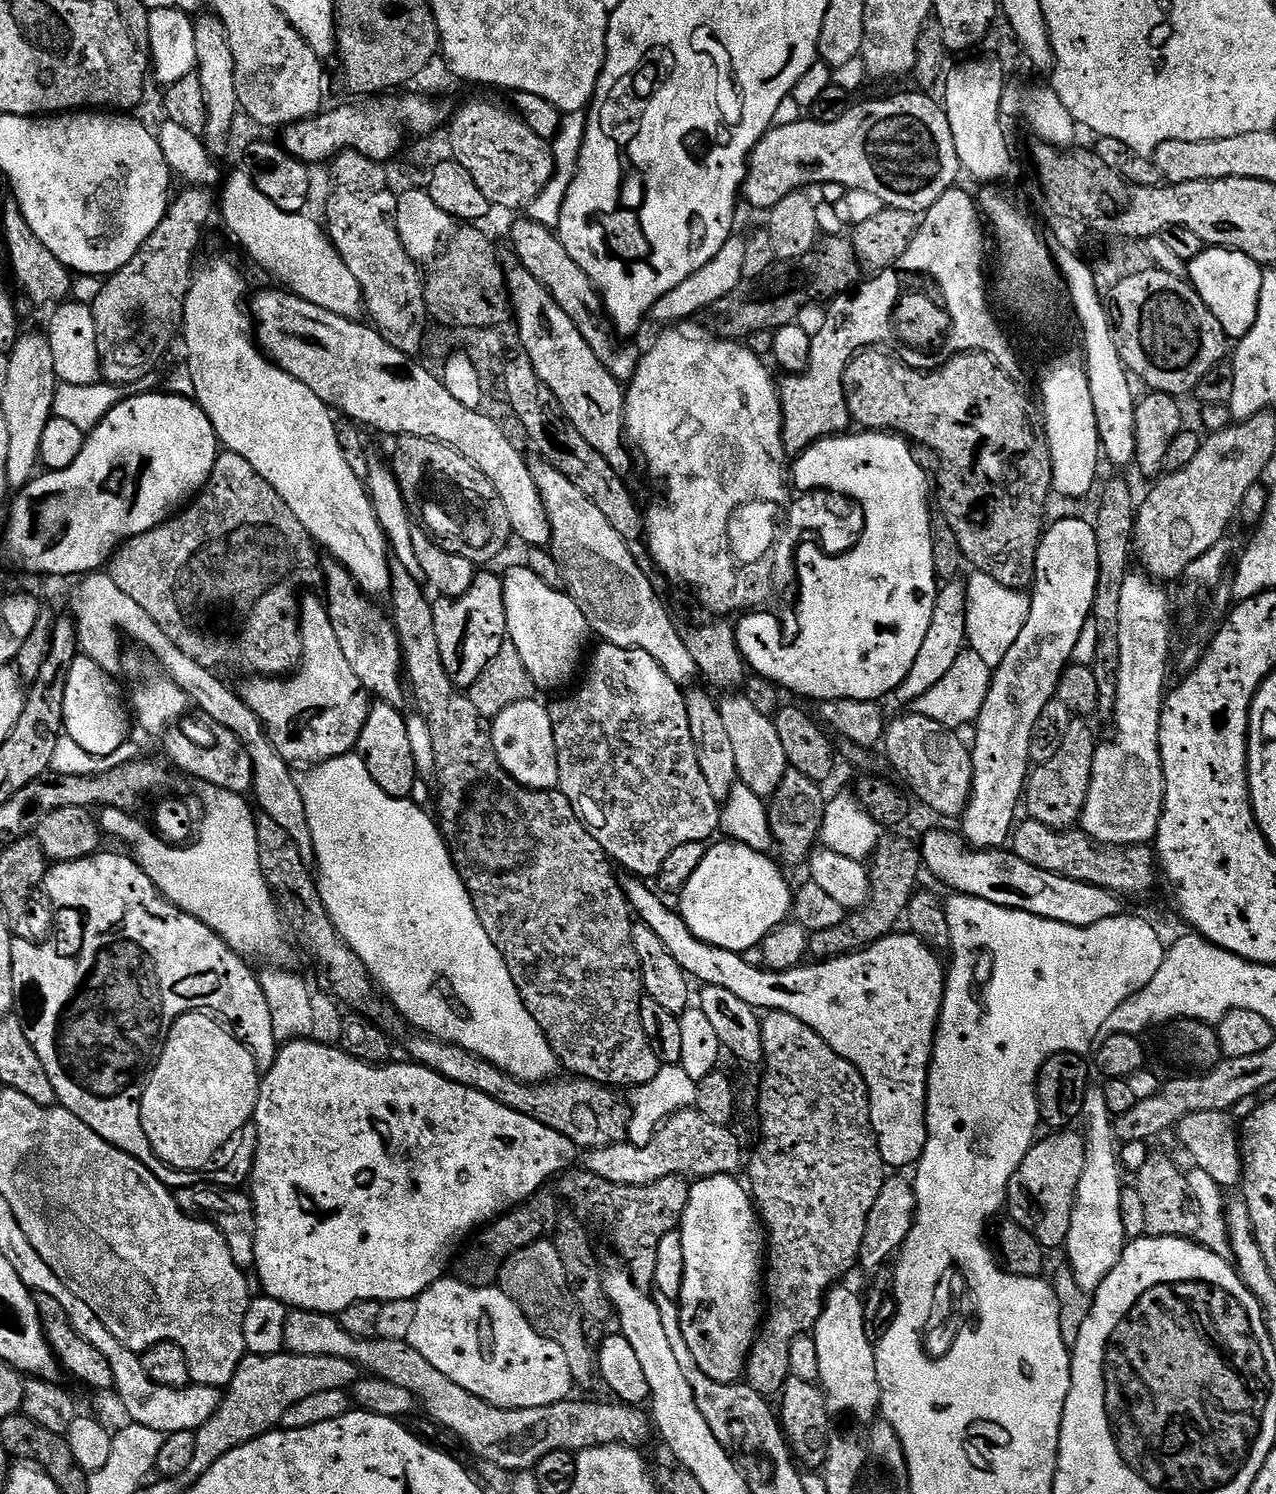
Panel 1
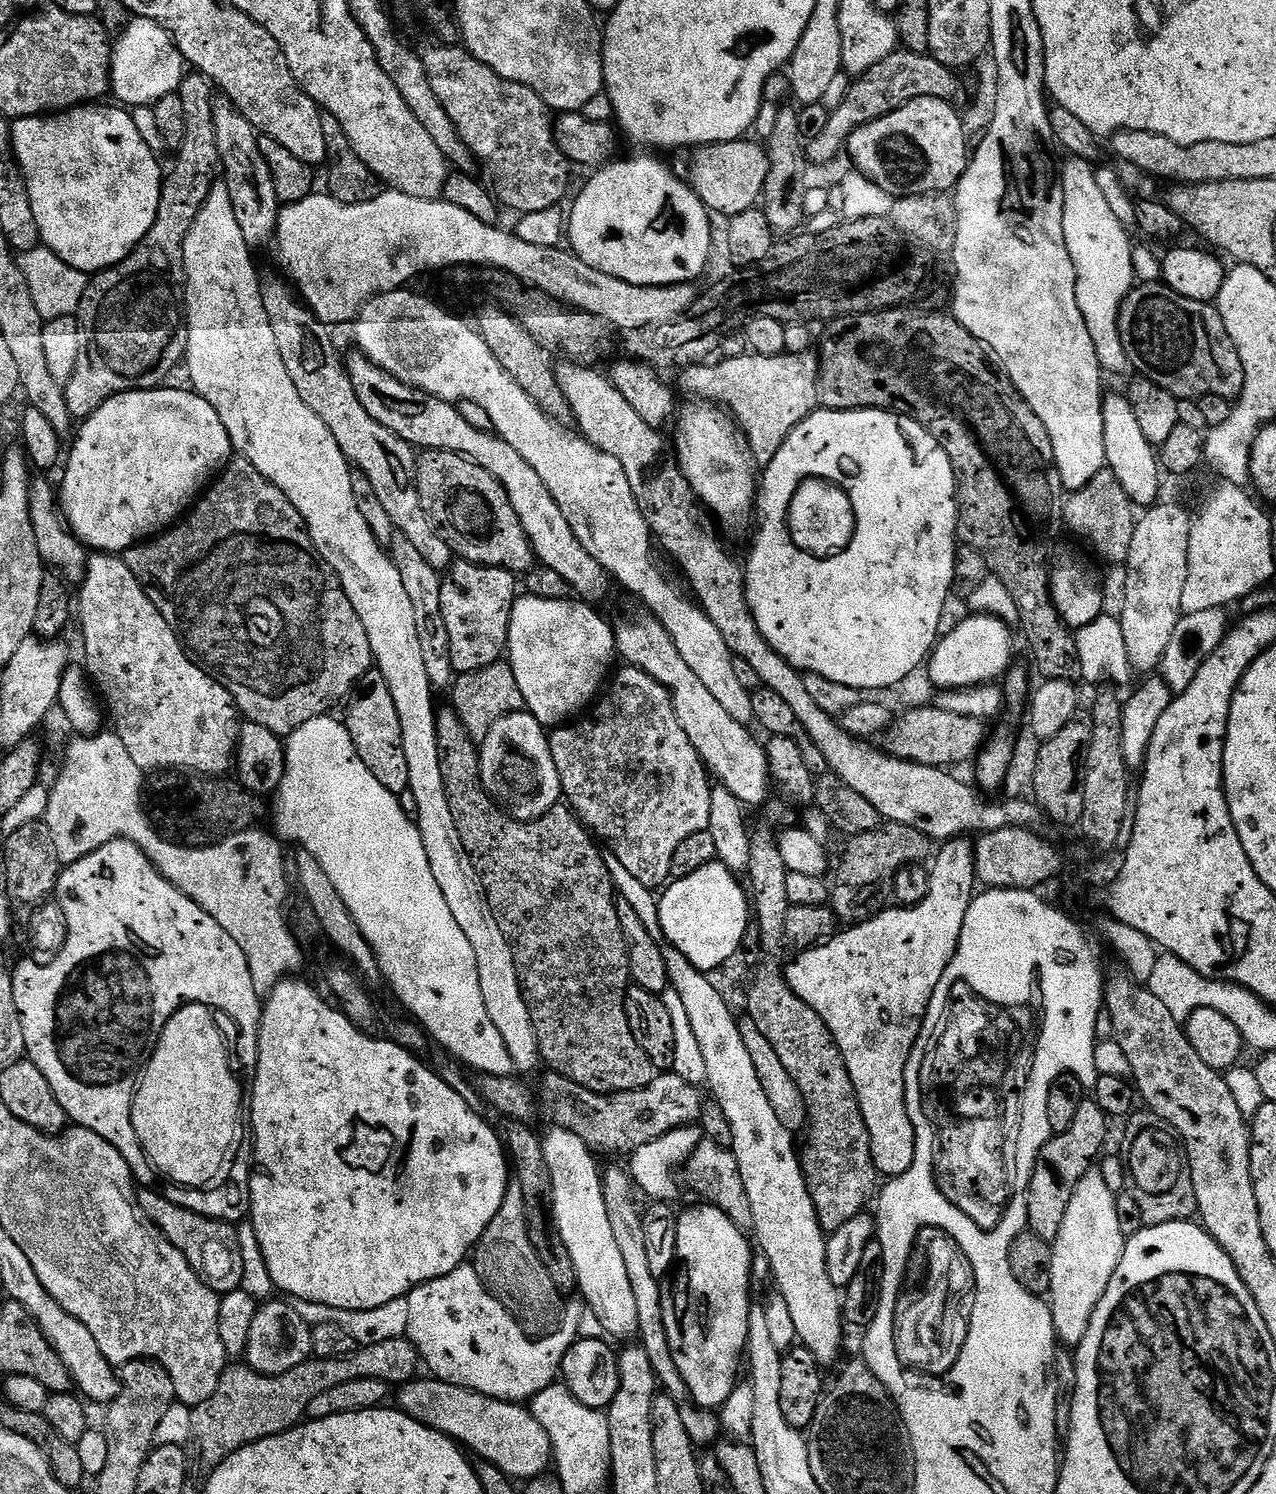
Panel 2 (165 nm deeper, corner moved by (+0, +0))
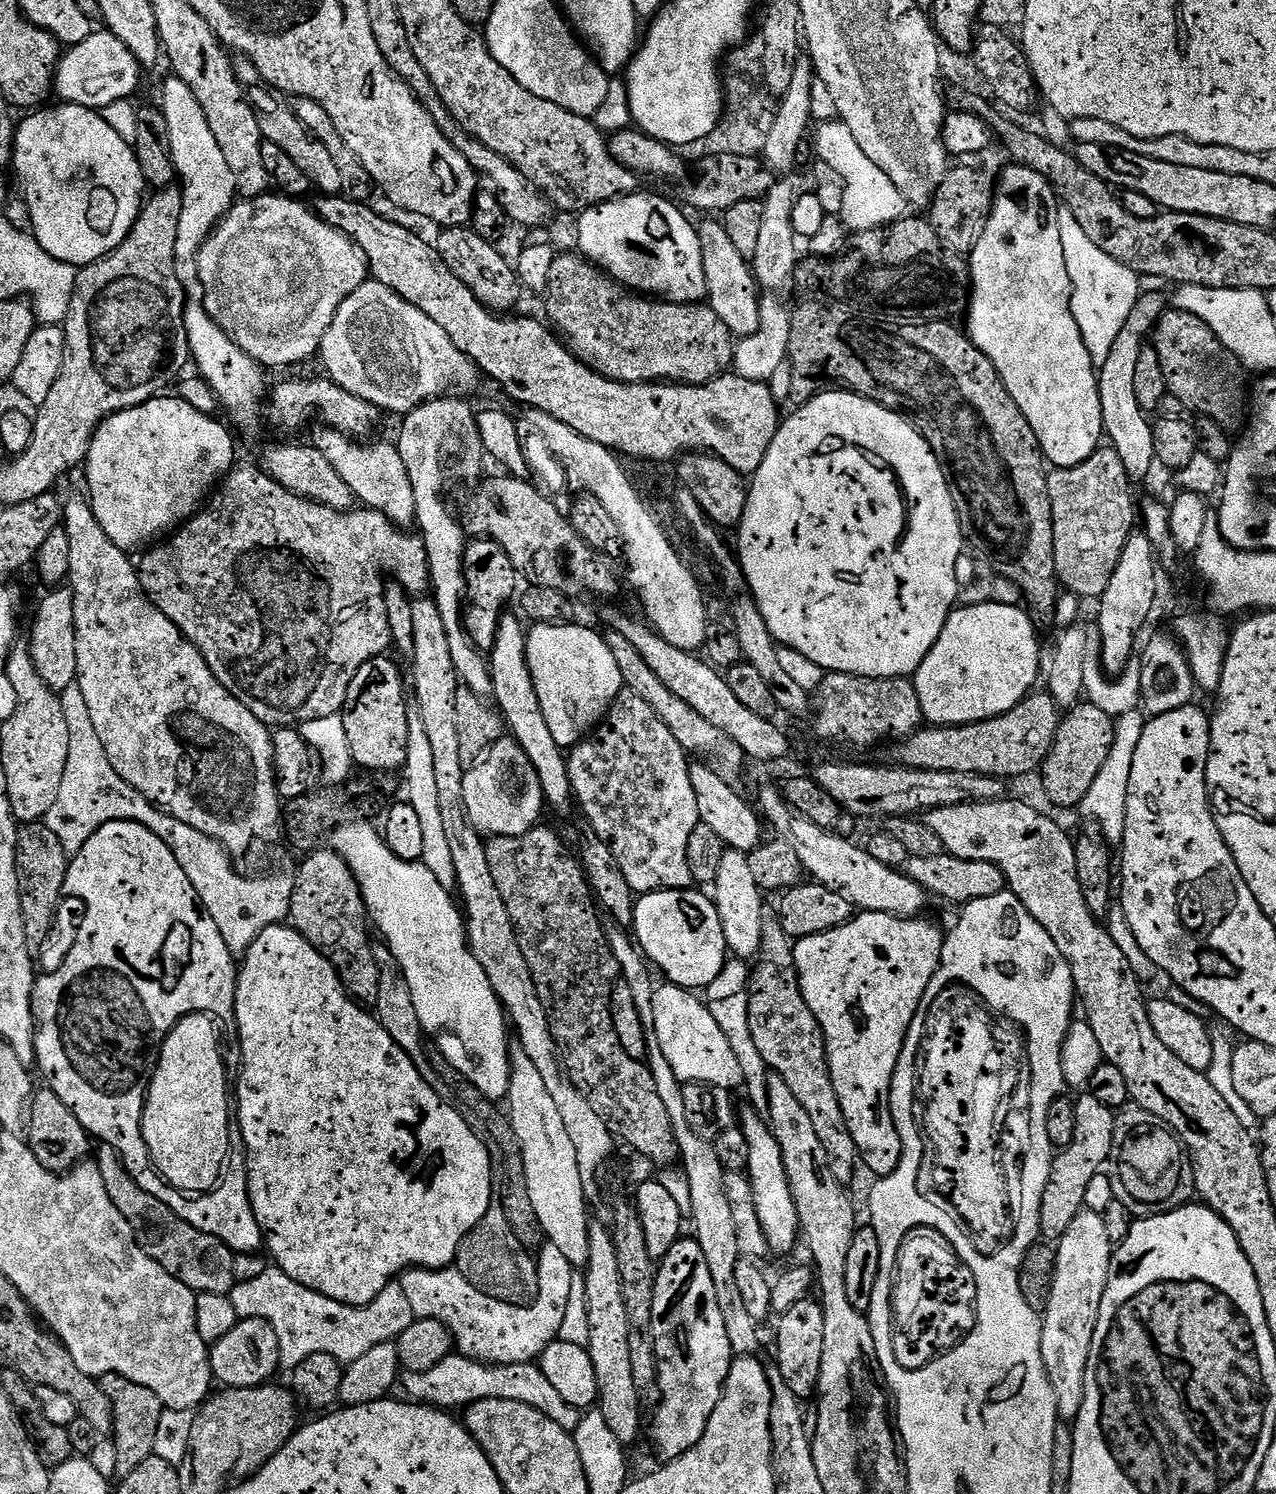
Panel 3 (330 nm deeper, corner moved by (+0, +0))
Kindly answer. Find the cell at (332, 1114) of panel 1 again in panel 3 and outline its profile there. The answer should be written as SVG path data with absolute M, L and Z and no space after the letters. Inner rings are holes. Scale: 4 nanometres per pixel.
M287 923L272 924L266 930L262 930L262 934L258 934L258 938L254 938L254 942L250 945L248 951L244 953L236 977L235 1024L237 1030L240 1031L240 1056L244 1059L244 1065L240 1068L240 1081L237 1084L235 1081L234 1084L234 1116L237 1121L240 1119L238 1131L244 1140L244 1150L248 1158L248 1197L250 1198L250 1206L254 1210L254 1218L258 1218L260 1231L264 1233L266 1252L268 1248L269 1254L276 1259L273 1260L275 1267L280 1268L286 1274L290 1274L290 1278L294 1278L294 1282L298 1282L318 1294L326 1294L326 1298L334 1298L334 1302L342 1302L355 1308L361 1308L370 1302L374 1302L374 1298L378 1298L378 1294L382 1294L382 1290L386 1290L388 1284L393 1283L397 1277L407 1272L410 1268L437 1269L449 1267L455 1261L466 1234L470 1234L470 1230L474 1230L478 1226L478 1222L482 1222L484 1215L494 1206L492 1156L488 1153L487 1146L484 1145L487 1143L473 1130L470 1121L460 1113L459 1107L453 1106L451 1108L446 1102L447 1099L435 1092L423 1080L422 1074L415 1068L414 1062L403 1052L403 1048L398 1046L397 1042L394 1042L390 1034L380 1025L376 1016L367 1007L361 1006L344 991L344 984L338 978L338 974L329 960L321 952L314 950L314 946L310 946L310 942L306 942L304 935Z

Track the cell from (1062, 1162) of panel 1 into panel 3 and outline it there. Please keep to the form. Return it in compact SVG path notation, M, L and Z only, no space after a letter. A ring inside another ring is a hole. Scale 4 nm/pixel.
M1091 1094L1081 1096L1084 1097L1076 1100L1078 1126L1074 1128L1074 1142L1055 1153L1050 1178L1046 1182L1046 1194L1042 1194L1040 1234L1048 1242L1061 1240L1066 1230L1070 1230L1070 1222L1074 1222L1074 1218L1085 1211L1084 1199L1090 1180L1100 1174L1112 1159L1116 1112L1102 1106L1102 1102L1098 1102L1098 1098Z

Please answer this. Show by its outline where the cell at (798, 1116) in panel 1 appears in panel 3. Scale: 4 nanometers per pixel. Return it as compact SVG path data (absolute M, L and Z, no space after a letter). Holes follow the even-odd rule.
M765 919L758 960L761 964L751 969L747 986L750 1031L754 1043L769 1069L784 1079L790 1090L794 1090L798 1102L802 1102L806 1114L810 1114L814 1131L822 1146L826 1146L834 1174L844 1185L851 1185L856 1176L856 1164L858 1168L854 1138L850 1138L850 1126L846 1126L846 1114L842 1114L842 1102L838 1102L838 1094L830 1078L828 1051L820 1023L818 1018L814 1018L814 1010L806 1006L806 998L800 989L794 941L788 937L786 930L782 930L779 919Z

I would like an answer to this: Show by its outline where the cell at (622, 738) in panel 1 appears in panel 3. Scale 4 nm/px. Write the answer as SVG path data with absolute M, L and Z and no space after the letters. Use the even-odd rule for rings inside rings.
M623 691L608 708L608 713L591 734L584 737L567 753L572 795L575 803L584 811L587 823L614 850L626 882L633 892L667 892L670 888L685 890L693 887L690 862L686 862L686 842L694 834L694 826L702 823L698 814L698 798L694 782L690 780L689 753L670 734L670 726L658 718L654 706L641 695Z

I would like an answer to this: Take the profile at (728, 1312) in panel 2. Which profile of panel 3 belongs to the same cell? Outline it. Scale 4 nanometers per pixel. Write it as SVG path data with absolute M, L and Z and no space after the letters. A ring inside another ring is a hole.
M681 1238L670 1250L670 1254L659 1265L656 1273L656 1285L654 1286L654 1350L656 1351L656 1361L658 1362L658 1383L660 1383L660 1403L655 1405L656 1417L652 1420L652 1444L656 1447L656 1452L661 1456L661 1461L667 1462L676 1460L682 1454L689 1452L695 1444L700 1441L702 1434L706 1434L710 1414L718 1406L718 1402L724 1393L724 1383L732 1369L734 1353L732 1343L726 1335L726 1321L722 1318L722 1309L718 1306L718 1293L714 1290L714 1278L710 1276L710 1266L706 1264L706 1254L702 1254L702 1246L695 1238Z

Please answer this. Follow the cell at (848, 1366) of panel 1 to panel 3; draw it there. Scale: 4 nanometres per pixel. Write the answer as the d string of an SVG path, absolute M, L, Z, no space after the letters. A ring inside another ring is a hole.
M755 1111L741 1115L739 1127L744 1130L746 1146L750 1146L751 1158L748 1160L746 1175L754 1190L754 1206L758 1206L758 1222L762 1222L762 1230L766 1230L766 1242L773 1253L788 1252L795 1246L801 1235L798 1206L794 1204L792 1187L786 1176L782 1146L778 1146L778 1138L772 1133L769 1121L757 1115Z

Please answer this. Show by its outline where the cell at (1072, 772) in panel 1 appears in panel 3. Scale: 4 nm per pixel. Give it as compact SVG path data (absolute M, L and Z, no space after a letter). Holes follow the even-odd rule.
M1080 702L1063 713L1054 746L1044 760L1042 769L1050 802L1057 809L1079 809L1090 786L1094 786L1094 778L1098 778L1098 774L1102 774L1102 766L1106 766L1110 746L1114 746L1115 729L1114 717L1106 714L1106 710L1098 710L1098 706L1087 702Z

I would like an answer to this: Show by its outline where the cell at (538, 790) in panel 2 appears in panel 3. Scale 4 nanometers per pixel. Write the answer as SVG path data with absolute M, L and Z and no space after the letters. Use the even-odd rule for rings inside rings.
M508 734L478 754L472 767L465 771L462 794L466 794L468 821L477 832L489 837L526 834L541 823L540 815L546 812L538 770L534 770L534 762L530 762L526 750Z

